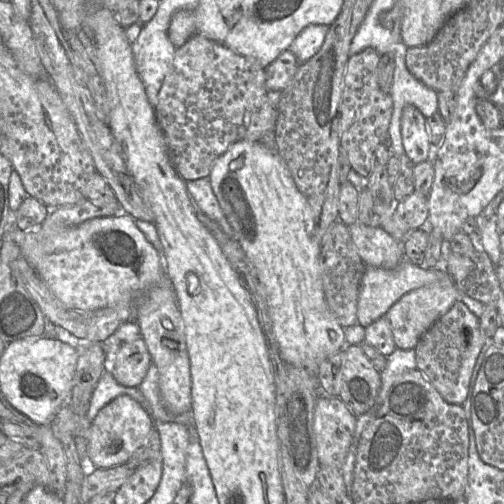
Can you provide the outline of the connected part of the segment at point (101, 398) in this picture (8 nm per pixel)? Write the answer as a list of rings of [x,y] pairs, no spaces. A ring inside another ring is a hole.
[[[105,362],[105,370],[101,374],[90,399],[86,411],[86,419],[89,422],[95,418],[101,408],[119,395],[126,394],[135,399],[149,414],[148,403],[138,387],[127,387],[119,384],[113,374],[107,370],[109,362]]]

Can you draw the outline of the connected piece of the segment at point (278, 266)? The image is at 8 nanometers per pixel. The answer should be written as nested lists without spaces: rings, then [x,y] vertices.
[[[262,141],[233,143],[213,164],[209,181],[231,228],[256,270],[254,286],[247,289],[270,350],[276,350],[288,366],[308,370],[318,376],[319,366],[329,355],[346,346],[344,328],[327,305],[319,263],[320,243],[313,211],[296,186],[292,174],[276,148]]]

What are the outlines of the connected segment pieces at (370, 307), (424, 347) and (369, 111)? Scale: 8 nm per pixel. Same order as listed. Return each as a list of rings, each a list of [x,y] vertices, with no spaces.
[[[405,259],[392,270],[368,266],[361,278],[357,299],[357,323],[364,328],[385,316],[387,311],[406,293],[423,286],[443,282],[450,275],[441,266],[422,268]]]
[[[461,301],[440,317],[420,338],[414,348],[416,368],[421,371],[440,396],[449,404],[462,405],[468,395],[473,369],[481,350],[490,338],[480,328],[480,320]]]
[[[367,47],[350,55],[343,80],[340,103],[340,148],[345,150],[351,168],[360,176],[371,173],[372,157],[377,145],[388,133],[392,114],[392,98],[381,90],[377,79],[380,54]]]

